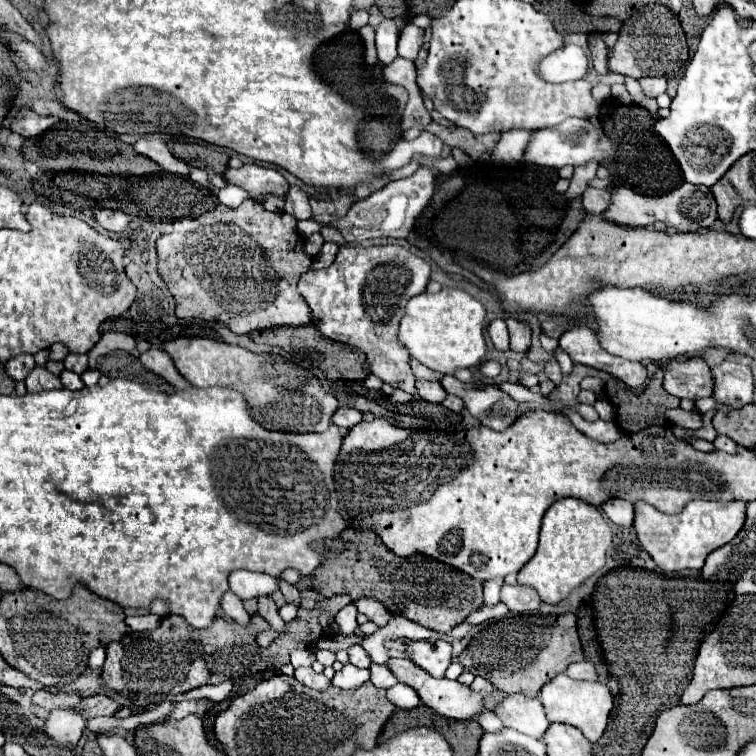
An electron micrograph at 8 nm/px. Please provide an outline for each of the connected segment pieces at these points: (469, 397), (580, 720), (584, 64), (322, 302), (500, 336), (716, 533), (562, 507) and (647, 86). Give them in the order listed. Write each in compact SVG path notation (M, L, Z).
M444 376L442 386L448 394L462 398L466 410L492 430L508 430L522 416L518 402L492 384L464 384Z
M558 674L556 678L552 678L542 690L540 690L540 702L546 708L546 718L550 722L562 722L562 724L570 724L576 726L578 730L582 730L582 734L590 740L596 742L608 724L608 716L614 708L614 698L608 690L606 684L600 682L578 682L572 680L566 674Z
M564 44L540 64L540 76L550 82L572 82L584 78L588 72L588 58L576 44Z
M340 246L332 266L300 276L298 292L312 310L312 322L326 338L362 350L368 356L372 374L394 388L416 394L416 378L408 364L410 354L398 344L398 328L406 312L406 300L422 294L428 280L428 262L404 246Z
M494 320L494 322L488 326L488 332L490 332L490 338L492 338L494 346L496 346L500 352L508 352L510 340L508 340L506 322L504 322L504 320Z
M692 500L676 516L664 514L646 502L636 502L634 510L636 510L634 528L638 532L640 544L646 548L646 552L650 552L650 556L662 570L674 572L684 568L700 570L710 552L728 544L744 524L746 502L734 500L734 502L722 504L722 502Z
M578 498L554 502L542 520L540 546L534 558L518 572L518 584L534 588L546 604L560 604L574 588L606 564L606 550L612 546L612 536L614 534L598 508Z
M640 78L638 80L644 94L650 98L656 98L658 94L666 92L666 78Z

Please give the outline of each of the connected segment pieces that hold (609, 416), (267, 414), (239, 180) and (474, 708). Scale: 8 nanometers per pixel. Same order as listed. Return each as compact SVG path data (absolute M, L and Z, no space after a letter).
M598 398L596 404L594 404L594 408L596 408L596 412L600 414L602 420L614 420L614 416L616 416L614 406L606 398Z
M176 338L164 344L166 352L172 356L178 372L196 388L210 386L226 386L242 392L250 406L254 420L258 420L264 428L280 430L280 432L322 432L330 426L334 412L338 410L338 398L326 392L320 380L306 368L286 360L276 354L254 354L236 344L224 344L212 338Z
M244 164L238 170L228 168L224 172L224 180L230 184L236 184L244 188L252 198L264 196L264 194L274 194L274 196L284 196L288 182L278 170L264 168L258 164Z
M392 658L388 662L388 668L392 670L392 674L398 678L398 682L404 682L408 686L412 686L422 704L426 704L428 708L432 708L434 712L446 716L446 718L454 718L454 720L472 720L474 716L482 714L484 708L484 696L480 696L478 692L474 692L470 686L460 684L458 680L448 680L448 678L432 678L428 672L424 672L422 668L418 668L414 662L406 660L406 658Z

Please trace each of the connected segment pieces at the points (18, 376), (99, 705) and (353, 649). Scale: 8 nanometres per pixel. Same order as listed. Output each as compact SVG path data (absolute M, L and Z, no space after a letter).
M18 354L14 358L10 358L4 364L6 372L14 378L14 380L24 380L26 374L34 368L34 356L32 354Z
M94 694L94 696L84 698L78 704L78 708L86 710L88 718L94 718L94 716L114 716L116 712L122 710L122 704L118 704L114 698L106 694Z
M350 646L348 648L348 656L350 656L350 662L358 668L370 668L370 658L366 654L366 650L362 646Z

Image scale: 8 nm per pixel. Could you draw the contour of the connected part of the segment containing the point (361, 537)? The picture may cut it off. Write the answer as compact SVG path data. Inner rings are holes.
M348 528L342 532L342 538L346 538L348 548L342 554L328 552L320 568L312 574L316 578L314 590L326 598L334 594L348 594L352 600L374 598L382 602L390 614L400 614L440 634L448 634L482 606L482 584L444 562L424 554L400 558L378 538L372 528Z

